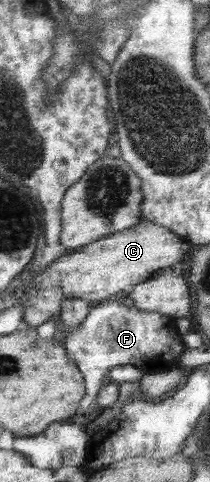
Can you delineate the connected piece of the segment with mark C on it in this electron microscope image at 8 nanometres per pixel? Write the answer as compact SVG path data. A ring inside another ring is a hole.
M143 219L139 225L112 236L86 245L84 248L69 251L40 272L41 283L37 294L24 299L24 322L35 328L51 319L51 315L61 315L64 299L69 296L85 298L92 307L113 299L117 293L131 293L135 285L151 279L155 271L171 265L180 265L194 245L185 241L174 231Z

